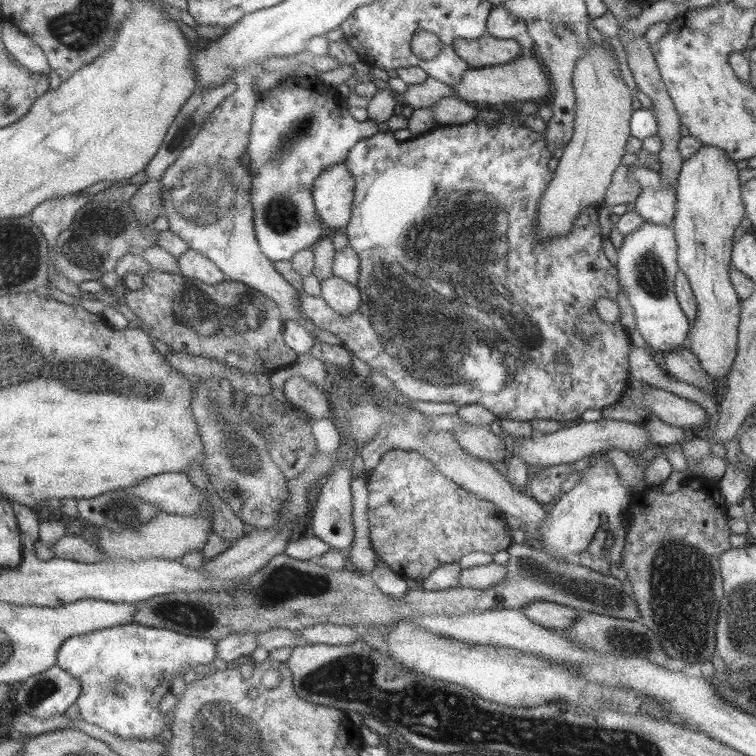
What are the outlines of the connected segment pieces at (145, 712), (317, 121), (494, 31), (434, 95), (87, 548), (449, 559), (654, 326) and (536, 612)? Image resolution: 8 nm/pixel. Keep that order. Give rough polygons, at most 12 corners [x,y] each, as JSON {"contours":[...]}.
{"contours":[[[131,623],[66,638],[80,719],[166,737],[172,678],[216,658],[207,637]],[[336,88],[257,96],[246,147],[255,241],[289,261],[323,233],[316,177],[375,121]],[[501,5],[487,14],[486,34],[513,39],[524,52],[534,46],[525,22]],[[427,77],[407,85],[399,102],[411,109],[430,108],[454,97],[451,86]],[[77,535],[61,536],[53,557],[97,563],[101,551]],[[415,451],[368,471],[369,547],[422,581],[512,543],[506,516]],[[671,226],[623,237],[620,299],[645,344],[685,345],[689,324],[674,293]],[[546,601],[519,610],[534,624],[552,630],[571,627],[580,613]]]}

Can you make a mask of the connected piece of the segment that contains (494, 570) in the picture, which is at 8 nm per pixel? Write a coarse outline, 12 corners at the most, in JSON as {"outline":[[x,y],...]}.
{"outline":[[493,561],[459,570],[454,587],[486,590],[505,566]]}

